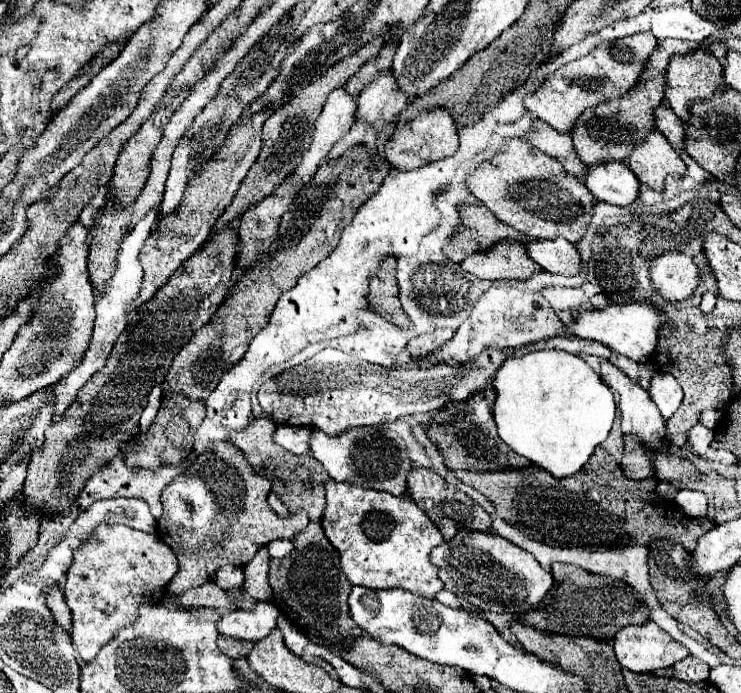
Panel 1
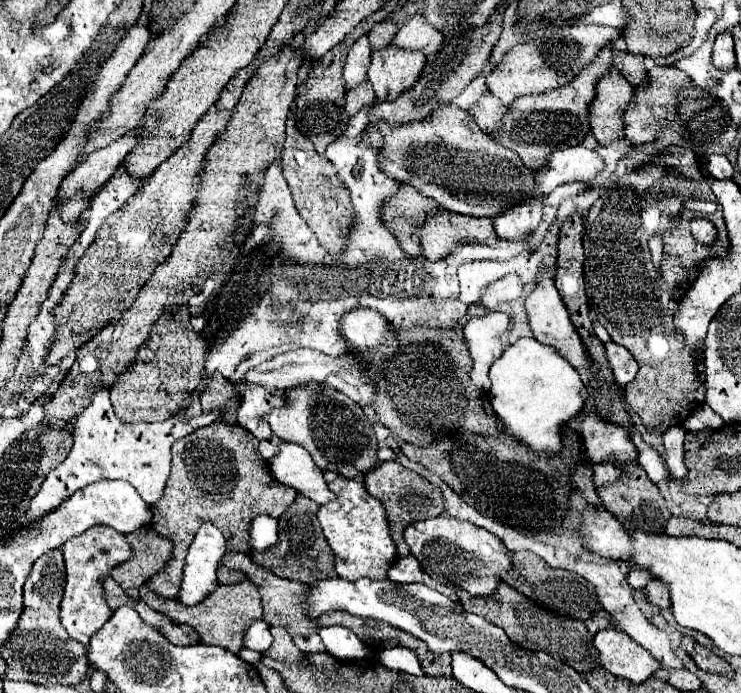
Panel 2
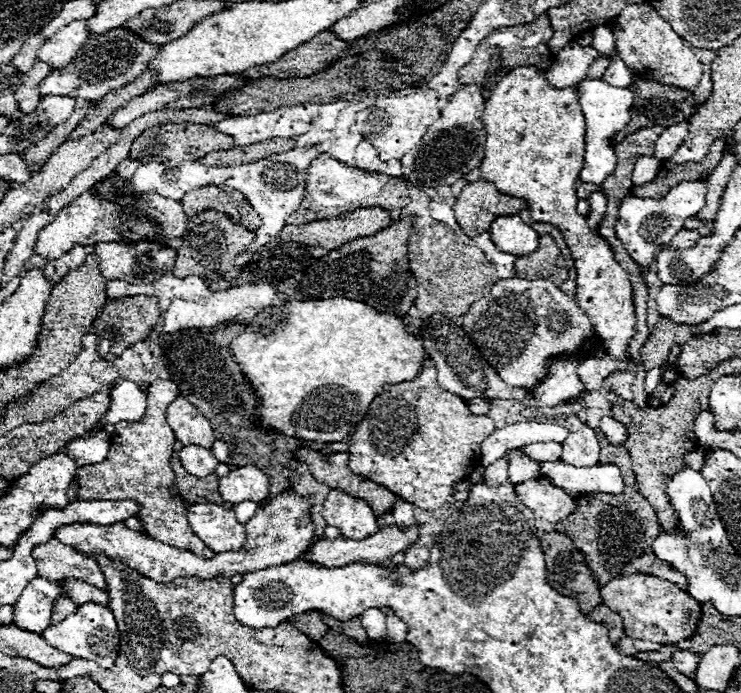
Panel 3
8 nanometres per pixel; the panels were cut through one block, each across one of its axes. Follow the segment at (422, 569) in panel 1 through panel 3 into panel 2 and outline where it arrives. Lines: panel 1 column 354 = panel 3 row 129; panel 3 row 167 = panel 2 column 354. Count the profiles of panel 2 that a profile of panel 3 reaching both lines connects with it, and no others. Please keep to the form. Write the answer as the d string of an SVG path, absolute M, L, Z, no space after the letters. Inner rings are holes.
M338 476L336 480L328 482L328 488L336 494L336 500L322 504L318 510L318 520L322 522L322 532L334 552L338 576L350 582L364 576L372 580L386 580L388 568L392 568L392 564L398 560L398 554L382 502L366 492L362 480Z

